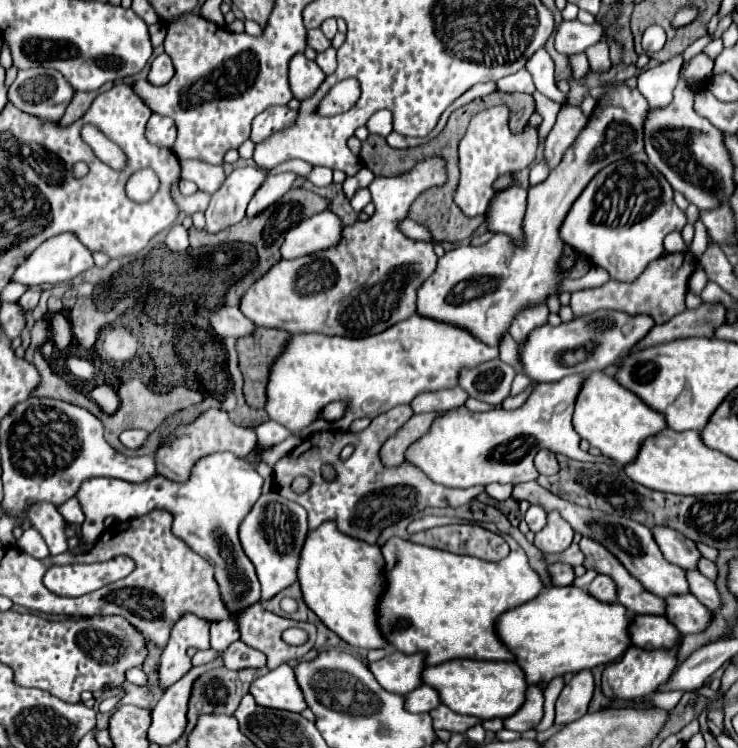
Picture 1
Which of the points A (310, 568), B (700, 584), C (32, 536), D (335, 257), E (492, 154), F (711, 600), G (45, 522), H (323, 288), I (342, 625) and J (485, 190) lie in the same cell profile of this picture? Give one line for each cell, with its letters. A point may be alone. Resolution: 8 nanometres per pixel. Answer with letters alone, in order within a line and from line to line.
A I
B F
C
D H
E J
G

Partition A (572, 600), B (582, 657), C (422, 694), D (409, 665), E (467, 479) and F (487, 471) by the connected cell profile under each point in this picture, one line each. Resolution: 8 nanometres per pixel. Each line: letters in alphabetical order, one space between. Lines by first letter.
A B
C
D
E F

